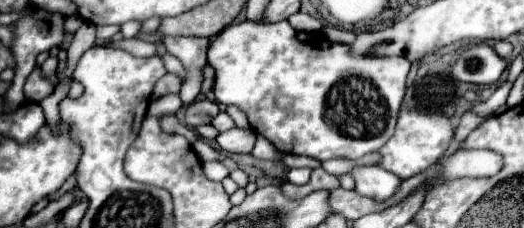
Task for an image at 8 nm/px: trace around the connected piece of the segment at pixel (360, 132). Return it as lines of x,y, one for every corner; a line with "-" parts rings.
286,20
278,24
242,22
228,26
210,44
208,64
216,70
214,94
218,102
238,106
248,116
252,128
268,138
276,150
310,156
320,162
330,158
360,160
364,154
378,152
386,144
396,124
410,70
410,62
402,56
354,56
346,44
330,42
320,32
298,32

